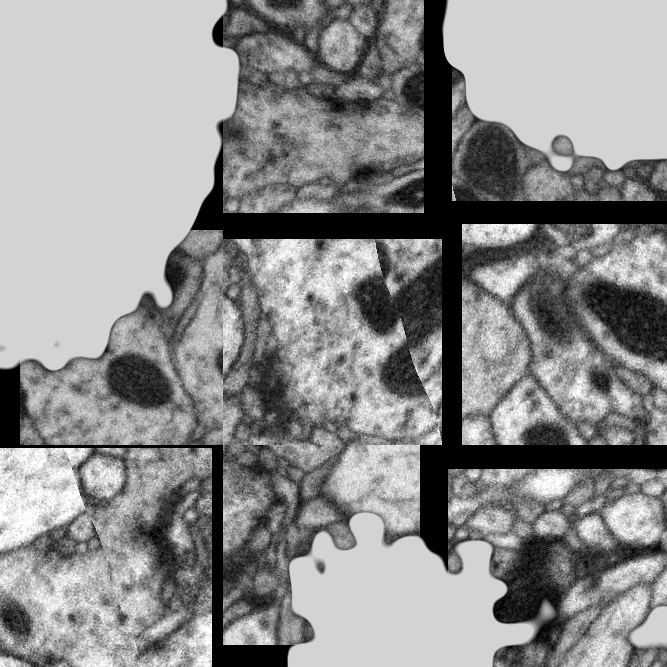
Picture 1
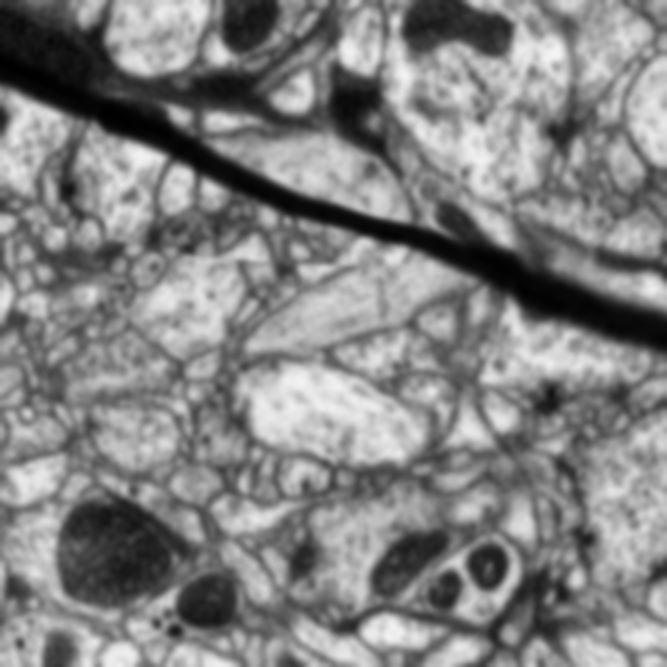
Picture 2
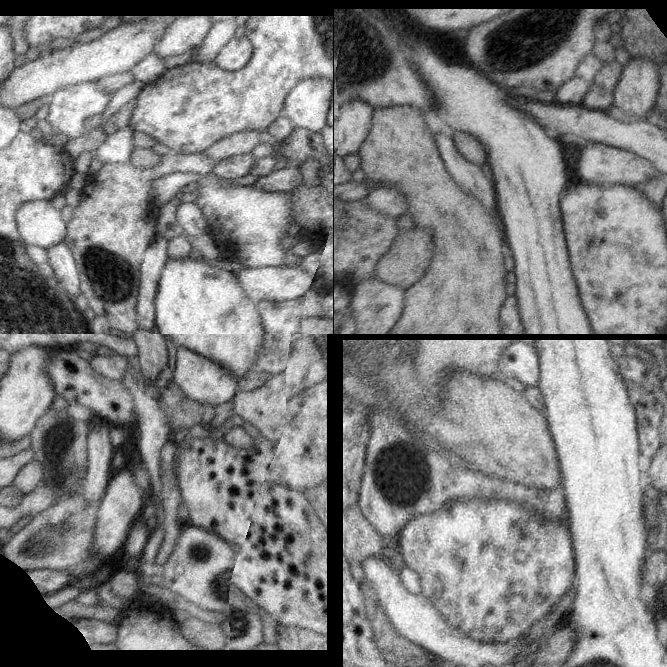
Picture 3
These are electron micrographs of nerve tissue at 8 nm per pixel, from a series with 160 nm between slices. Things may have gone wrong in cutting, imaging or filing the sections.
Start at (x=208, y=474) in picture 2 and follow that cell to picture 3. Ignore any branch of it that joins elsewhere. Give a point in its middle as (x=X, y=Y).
(x=151, y=347)

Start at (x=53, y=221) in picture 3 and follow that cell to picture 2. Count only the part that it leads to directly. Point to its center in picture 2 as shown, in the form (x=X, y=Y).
(x=18, y=486)

